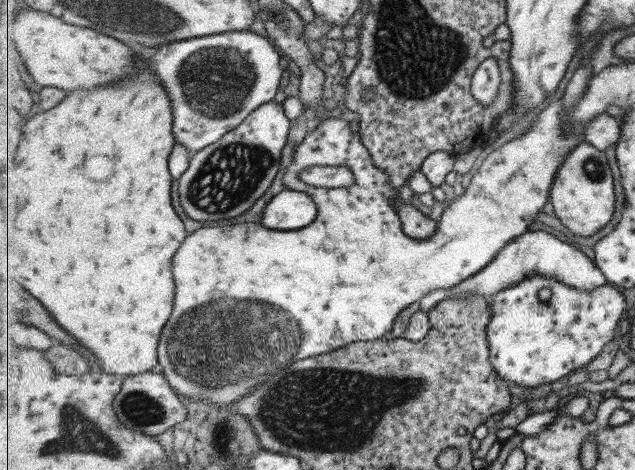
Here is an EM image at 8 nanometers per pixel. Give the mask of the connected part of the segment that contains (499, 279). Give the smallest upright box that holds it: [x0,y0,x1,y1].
[419,229,607,311]

